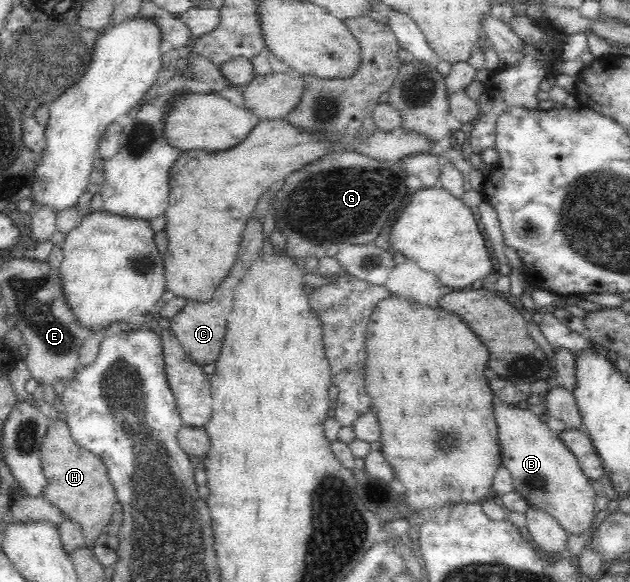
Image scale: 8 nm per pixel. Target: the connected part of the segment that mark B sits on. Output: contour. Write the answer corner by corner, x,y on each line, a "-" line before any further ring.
495,399
493,415
501,445
502,464
507,468
514,490
529,504
525,512
528,540
551,558
567,554
568,534
580,536
592,528
595,496
589,479
580,468
576,457
545,423
544,414
522,404
509,404

